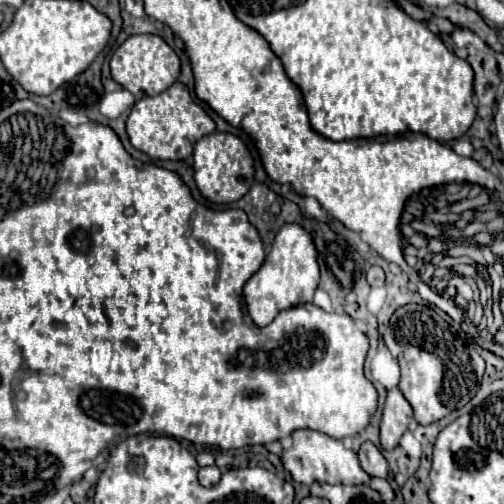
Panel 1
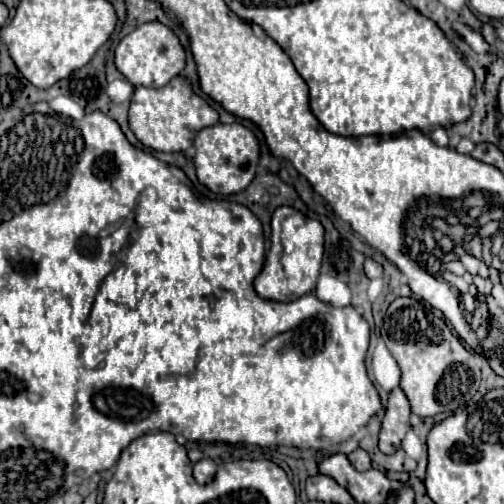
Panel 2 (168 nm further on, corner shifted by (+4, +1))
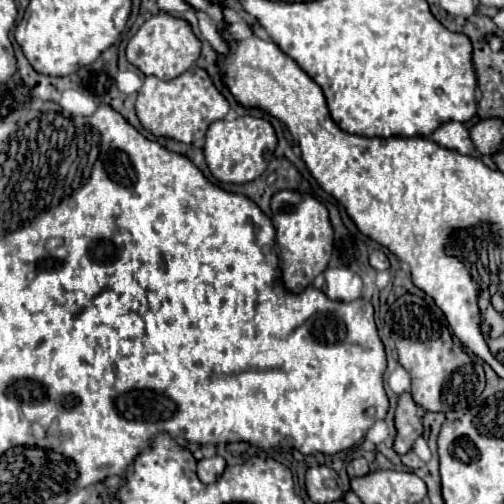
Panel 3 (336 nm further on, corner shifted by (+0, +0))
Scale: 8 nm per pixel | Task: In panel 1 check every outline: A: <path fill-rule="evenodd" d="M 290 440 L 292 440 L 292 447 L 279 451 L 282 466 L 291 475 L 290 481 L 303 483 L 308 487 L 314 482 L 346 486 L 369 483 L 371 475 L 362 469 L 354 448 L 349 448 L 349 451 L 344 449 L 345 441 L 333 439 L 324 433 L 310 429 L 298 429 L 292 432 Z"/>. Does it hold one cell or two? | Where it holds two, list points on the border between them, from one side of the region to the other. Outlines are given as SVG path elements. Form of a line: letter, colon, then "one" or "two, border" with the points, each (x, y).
A: one

